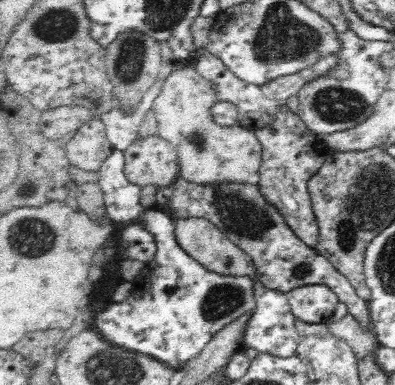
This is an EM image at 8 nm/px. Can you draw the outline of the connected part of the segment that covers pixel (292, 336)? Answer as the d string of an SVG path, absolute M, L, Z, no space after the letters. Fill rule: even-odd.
M264 290L257 299L257 304L251 318L246 322L243 332L243 348L252 347L259 353L269 352L274 356L294 356L301 340L295 326L295 316L292 314L288 297L283 292Z

